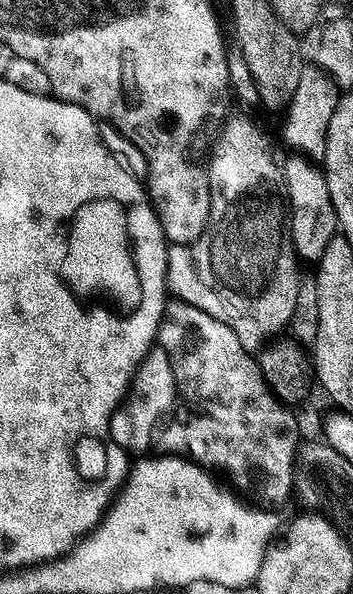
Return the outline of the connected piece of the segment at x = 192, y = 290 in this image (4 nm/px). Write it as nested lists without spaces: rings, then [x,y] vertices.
[[[229,118],[221,135],[213,142],[213,155],[209,158],[207,173],[209,215],[205,227],[195,241],[168,247],[165,284],[174,299],[191,304],[207,312],[207,316],[227,324],[245,350],[257,352],[288,327],[299,289],[299,259],[293,252],[293,243],[287,233],[287,206],[279,189],[282,181],[279,162],[269,155],[269,142],[251,119]]]

